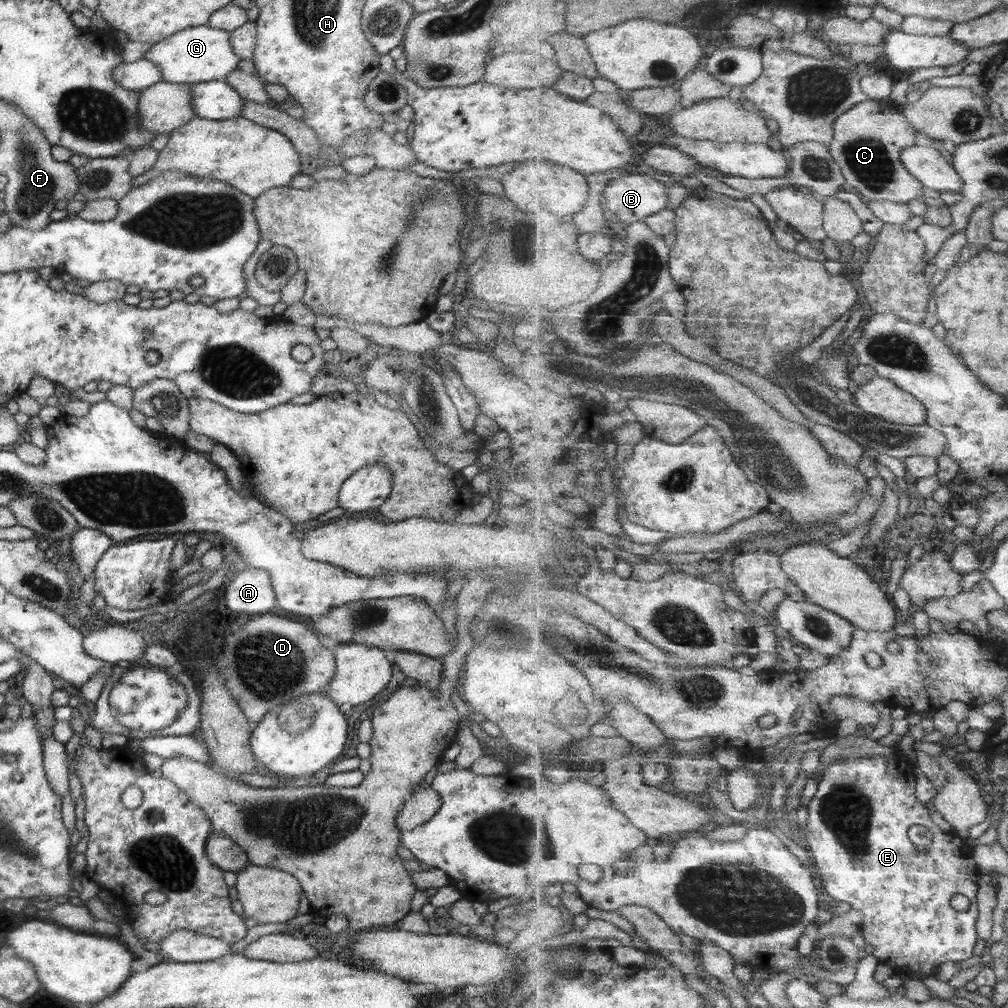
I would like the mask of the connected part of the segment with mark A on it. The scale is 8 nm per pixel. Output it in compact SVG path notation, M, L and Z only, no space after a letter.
M245 567L225 587L225 606L233 614L255 616L269 612L276 605L268 574L263 569Z

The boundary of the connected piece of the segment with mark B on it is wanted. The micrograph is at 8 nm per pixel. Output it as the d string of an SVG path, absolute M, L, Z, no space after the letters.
M637 172L609 182L603 196L605 209L614 215L614 220L632 224L667 209L670 202L670 192L663 182Z

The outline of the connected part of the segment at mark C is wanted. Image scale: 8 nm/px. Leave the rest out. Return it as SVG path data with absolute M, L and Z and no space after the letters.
M868 98L844 112L834 122L834 139L831 144L828 144L830 153L839 164L846 182L853 186L864 200L906 203L909 200L919 199L923 195L924 184L916 176L913 176L901 161L901 151L908 146L919 143L922 138L913 128L911 122L907 120L902 110L897 110L897 106L893 107L893 102L890 99L882 102Z

